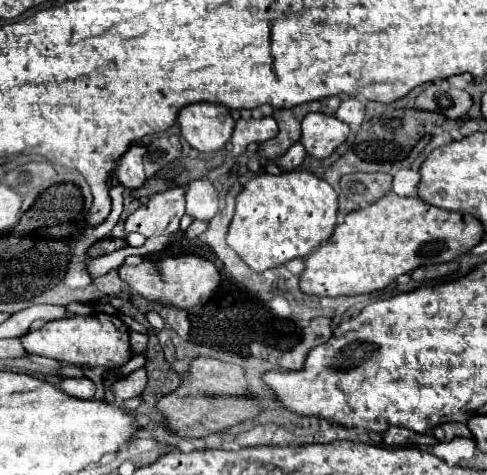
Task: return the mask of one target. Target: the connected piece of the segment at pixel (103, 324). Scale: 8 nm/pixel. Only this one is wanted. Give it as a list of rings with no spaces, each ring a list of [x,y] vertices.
[[[93,312],[89,316],[67,316],[61,320],[47,322],[39,330],[31,330],[21,336],[23,348],[31,354],[69,362],[75,366],[121,366],[129,360],[129,330],[111,314]]]

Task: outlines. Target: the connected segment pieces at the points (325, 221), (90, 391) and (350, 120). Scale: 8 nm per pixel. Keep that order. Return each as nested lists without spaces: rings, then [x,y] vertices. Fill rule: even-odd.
[[[291,170],[279,176],[257,174],[237,194],[237,208],[227,232],[227,244],[255,272],[281,266],[293,258],[305,258],[329,234],[337,222],[337,194],[309,170]]]
[[[81,376],[81,378],[65,378],[61,384],[61,390],[75,396],[75,398],[83,398],[83,400],[91,400],[95,396],[95,382]]]
[[[343,98],[335,116],[349,126],[359,126],[365,116],[365,104],[359,98]]]

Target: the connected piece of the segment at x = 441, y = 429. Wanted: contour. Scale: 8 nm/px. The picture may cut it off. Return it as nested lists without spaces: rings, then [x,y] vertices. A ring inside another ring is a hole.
[[[447,422],[447,424],[441,424],[437,428],[431,430],[431,434],[437,438],[437,442],[449,442],[457,436],[463,436],[463,438],[471,438],[471,432],[465,424],[461,422]]]

